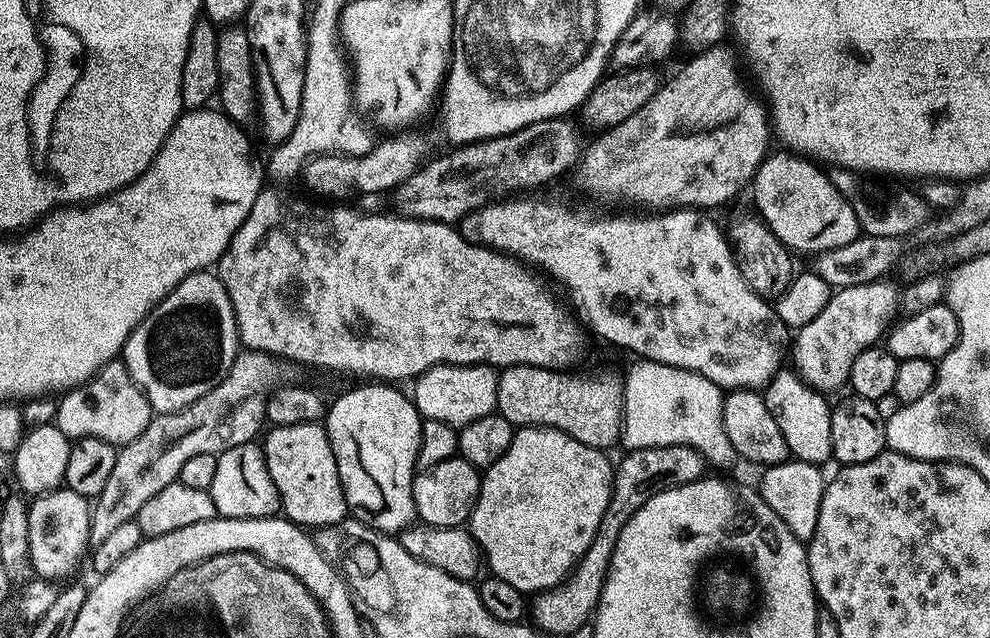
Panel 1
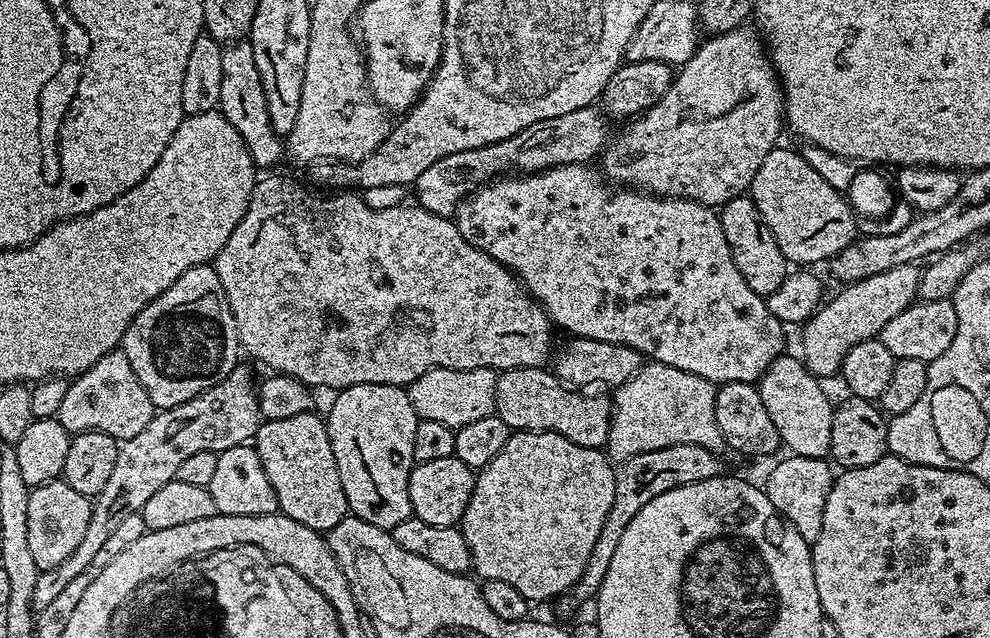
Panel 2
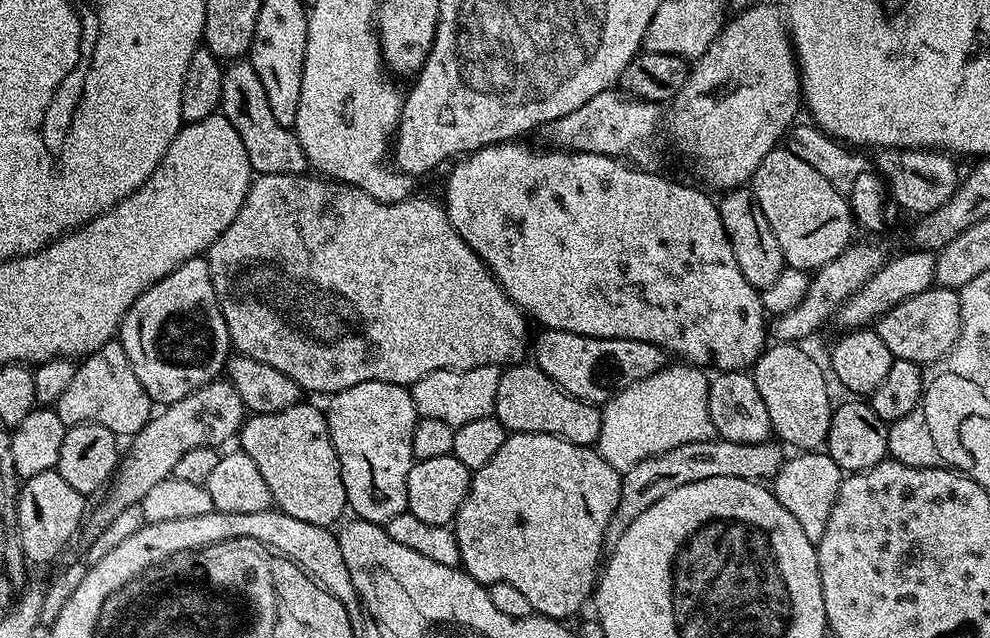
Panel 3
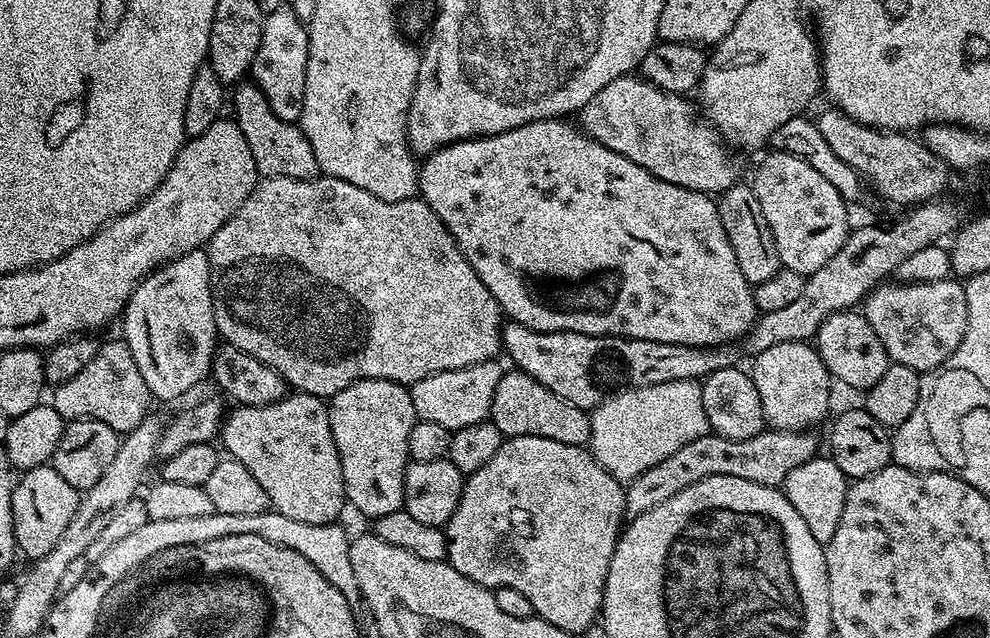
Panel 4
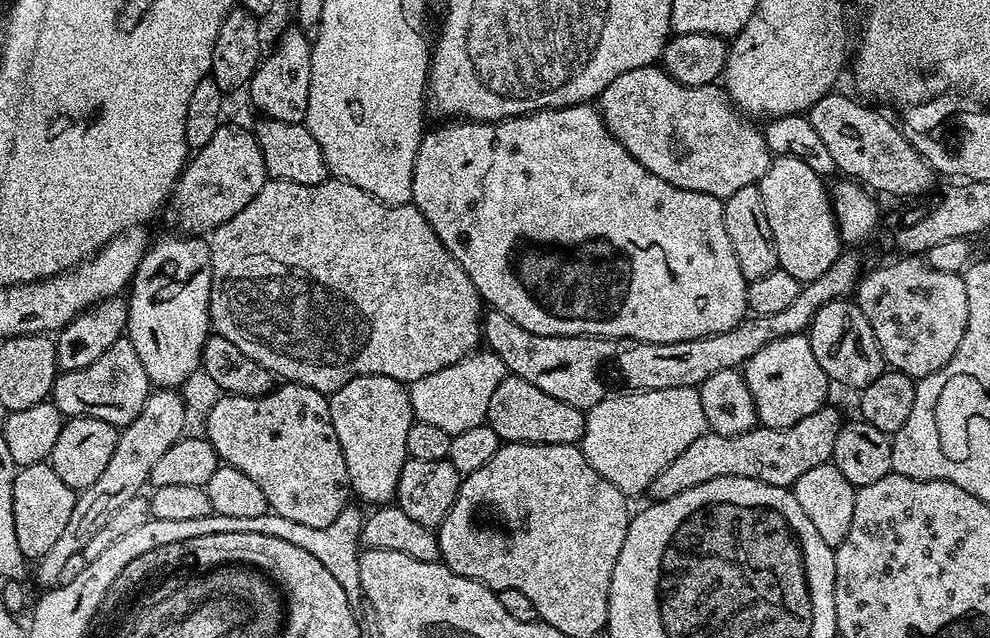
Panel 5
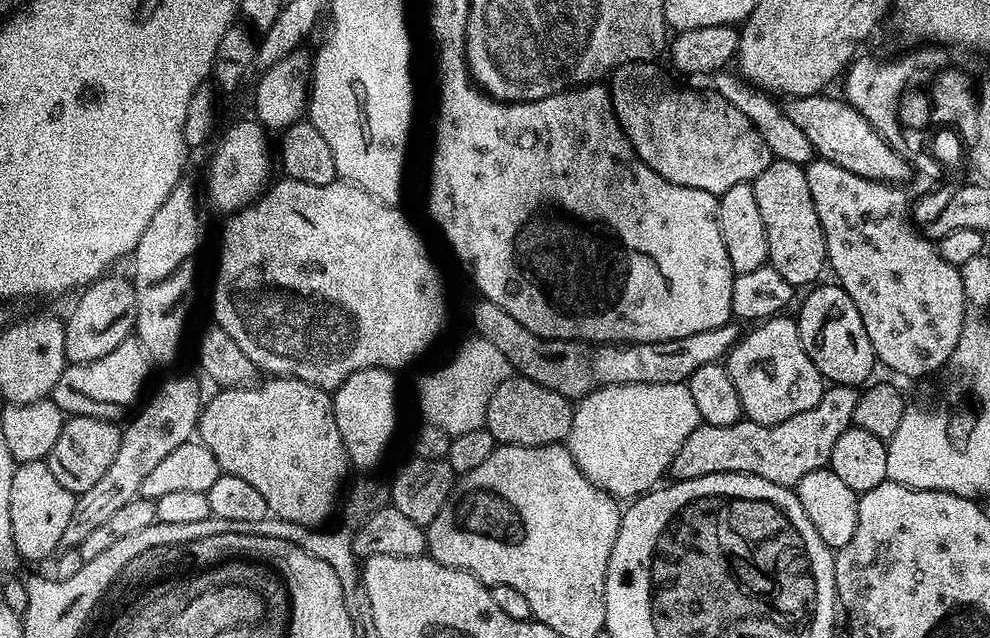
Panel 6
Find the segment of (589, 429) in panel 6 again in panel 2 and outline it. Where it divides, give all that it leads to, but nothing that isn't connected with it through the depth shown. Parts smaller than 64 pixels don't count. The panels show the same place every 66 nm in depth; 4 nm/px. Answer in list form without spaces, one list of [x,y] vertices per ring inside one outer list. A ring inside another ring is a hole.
[[[645,363],[638,370],[638,374],[634,374],[634,378],[630,378],[622,387],[615,389],[616,404],[614,400],[614,407],[610,412],[612,429],[606,445],[607,455],[613,461],[623,462],[639,452],[658,450],[675,444],[693,444],[717,454],[723,453],[726,445],[722,438],[722,430],[718,430],[716,390],[717,385],[698,374],[690,374],[686,370],[678,370],[665,364]]]

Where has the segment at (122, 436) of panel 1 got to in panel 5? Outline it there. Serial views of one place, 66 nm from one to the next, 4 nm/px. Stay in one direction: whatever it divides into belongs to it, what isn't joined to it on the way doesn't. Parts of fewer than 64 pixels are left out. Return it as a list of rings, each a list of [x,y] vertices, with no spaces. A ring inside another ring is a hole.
[[[121,338],[90,366],[73,372],[60,372],[52,387],[50,400],[65,418],[89,416],[123,430],[127,424],[134,422],[134,418],[138,418],[149,391],[150,381],[134,346],[128,339]]]

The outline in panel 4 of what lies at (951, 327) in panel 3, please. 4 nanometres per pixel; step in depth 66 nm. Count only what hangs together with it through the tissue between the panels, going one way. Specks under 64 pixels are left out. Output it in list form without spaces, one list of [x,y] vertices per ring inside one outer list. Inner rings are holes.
[[[949,278],[938,282],[881,282],[864,297],[862,314],[866,322],[872,324],[874,334],[878,334],[878,342],[886,350],[889,361],[902,366],[910,366],[921,374],[934,370],[958,350],[962,338],[966,334],[968,315],[966,314],[966,290],[959,279]]]

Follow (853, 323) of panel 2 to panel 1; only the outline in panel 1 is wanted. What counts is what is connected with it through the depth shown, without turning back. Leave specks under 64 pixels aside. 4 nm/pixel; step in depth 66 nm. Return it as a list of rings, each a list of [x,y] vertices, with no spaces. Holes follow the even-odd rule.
[[[879,279],[869,284],[835,289],[830,302],[822,310],[822,314],[818,314],[818,318],[814,318],[814,322],[806,322],[806,326],[802,326],[795,333],[790,344],[790,360],[796,363],[794,371],[817,392],[832,394],[835,388],[840,388],[843,384],[845,387],[850,381],[850,370],[854,366],[854,358],[858,358],[858,354],[873,347],[879,341],[876,339],[880,334],[882,333],[882,336],[885,333],[884,326],[887,324],[892,310],[898,306],[898,290],[896,292],[892,285],[886,283]]]

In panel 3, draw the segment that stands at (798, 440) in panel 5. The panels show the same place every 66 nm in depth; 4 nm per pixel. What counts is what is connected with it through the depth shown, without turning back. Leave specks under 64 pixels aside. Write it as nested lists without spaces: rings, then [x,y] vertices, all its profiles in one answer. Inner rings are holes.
[[[699,440],[686,442],[682,446],[674,446],[656,456],[646,458],[634,466],[623,469],[620,477],[620,497],[618,506],[610,518],[610,526],[604,535],[605,545],[611,546],[626,534],[626,526],[642,514],[649,506],[654,506],[658,498],[666,498],[670,490],[678,490],[678,486],[686,486],[690,482],[702,482],[702,478],[742,478],[757,482],[771,481],[773,476],[784,465],[786,452],[779,443],[743,444],[729,440]]]

